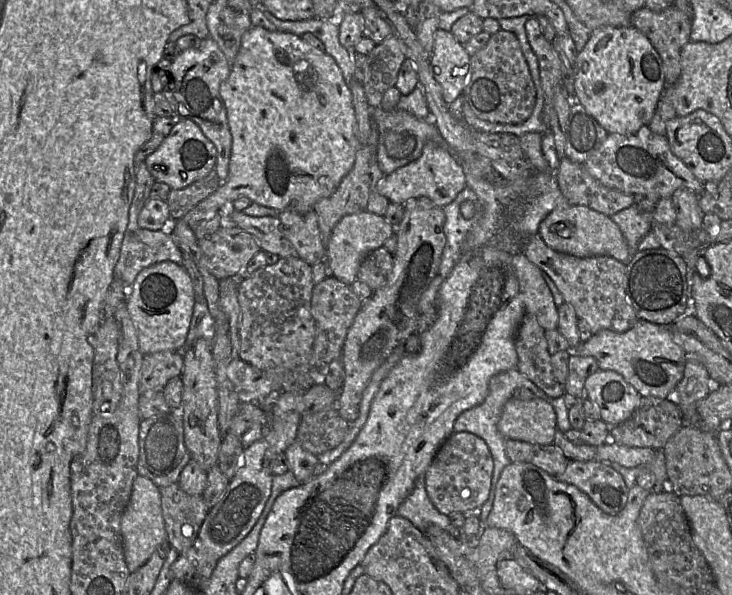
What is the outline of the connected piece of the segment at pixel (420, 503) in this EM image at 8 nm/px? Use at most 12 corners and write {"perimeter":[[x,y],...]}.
{"perimeter":[[424,475],[397,514],[423,532],[436,525],[453,537],[465,538],[449,516],[430,500]]}

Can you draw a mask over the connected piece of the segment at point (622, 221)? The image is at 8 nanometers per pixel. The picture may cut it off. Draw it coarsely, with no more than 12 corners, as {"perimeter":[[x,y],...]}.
{"perimeter":[[635,203],[611,219],[632,252],[653,225],[653,213]]}

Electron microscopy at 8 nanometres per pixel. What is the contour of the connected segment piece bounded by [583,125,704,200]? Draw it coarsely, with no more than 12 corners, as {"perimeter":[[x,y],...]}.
{"perimeter":[[609,133],[583,163],[601,184],[671,198],[704,183],[666,136]]}

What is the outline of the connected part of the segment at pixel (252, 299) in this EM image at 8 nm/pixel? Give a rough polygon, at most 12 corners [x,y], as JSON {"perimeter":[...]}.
{"perimeter":[[285,257],[240,279],[239,357],[308,362],[312,266]]}

